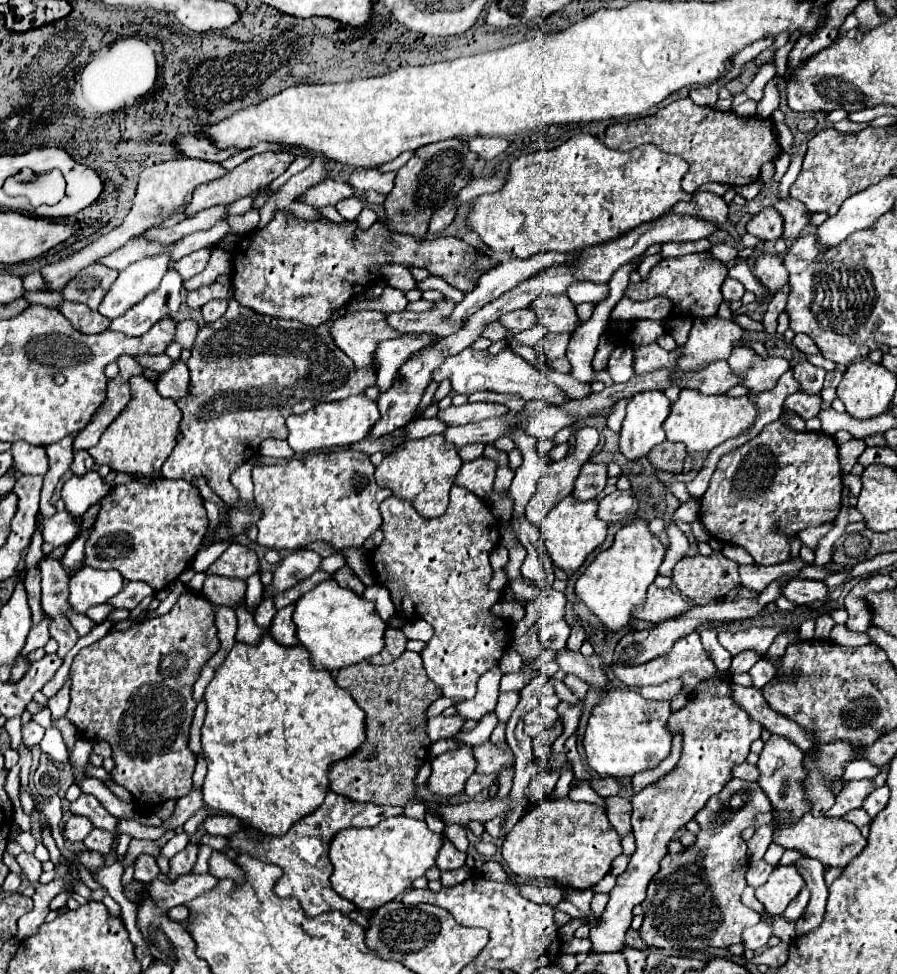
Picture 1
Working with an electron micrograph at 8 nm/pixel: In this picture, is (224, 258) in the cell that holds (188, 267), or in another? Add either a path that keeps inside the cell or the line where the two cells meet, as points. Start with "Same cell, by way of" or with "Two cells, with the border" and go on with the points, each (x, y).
Two cells, with the border (183, 281), (191, 279), (192, 277), (202, 273), (202, 271), (206, 269), (208, 262), (211, 258), (212, 250)

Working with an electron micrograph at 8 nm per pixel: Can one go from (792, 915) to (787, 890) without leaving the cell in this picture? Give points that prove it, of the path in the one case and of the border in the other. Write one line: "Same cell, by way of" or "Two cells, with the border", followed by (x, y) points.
Two cells, with the border (782, 914), (786, 910), (786, 907), (800, 894), (800, 891), (803, 891), (803, 888), (806, 886)

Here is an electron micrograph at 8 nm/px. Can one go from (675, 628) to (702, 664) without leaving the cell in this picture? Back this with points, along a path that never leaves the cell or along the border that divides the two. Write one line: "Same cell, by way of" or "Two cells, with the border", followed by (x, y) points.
Two cells, with the border (619, 662), (622, 665), (641, 665), (655, 659), (657, 656), (669, 653), (678, 639), (698, 631)

